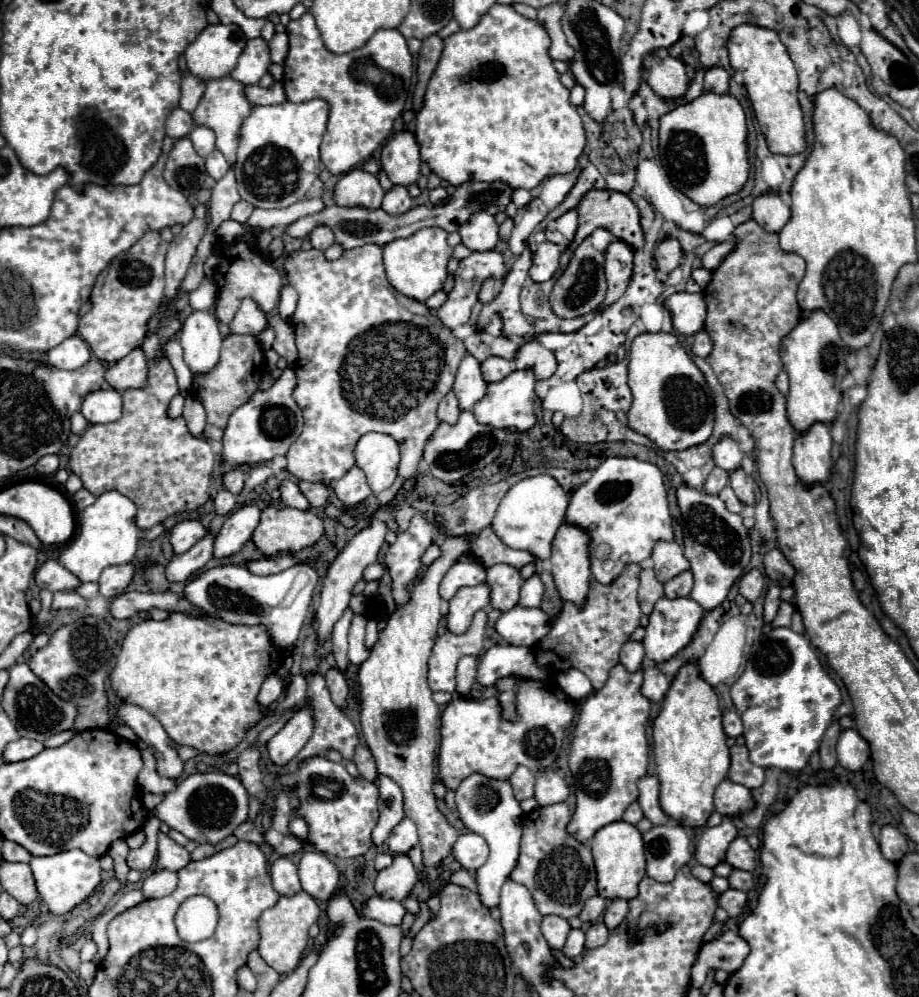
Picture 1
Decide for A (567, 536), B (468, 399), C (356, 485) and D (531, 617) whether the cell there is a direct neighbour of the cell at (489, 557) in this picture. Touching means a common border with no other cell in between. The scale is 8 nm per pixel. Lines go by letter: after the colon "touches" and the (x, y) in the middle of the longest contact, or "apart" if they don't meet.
A: apart
B: apart
C: apart
D: apart

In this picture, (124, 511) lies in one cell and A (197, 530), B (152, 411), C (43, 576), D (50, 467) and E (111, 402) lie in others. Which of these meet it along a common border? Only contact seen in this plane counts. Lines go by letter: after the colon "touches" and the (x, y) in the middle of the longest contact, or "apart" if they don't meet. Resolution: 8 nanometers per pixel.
A: apart
B: touches (128, 499)
C: touches (68, 569)
D: apart
E: apart

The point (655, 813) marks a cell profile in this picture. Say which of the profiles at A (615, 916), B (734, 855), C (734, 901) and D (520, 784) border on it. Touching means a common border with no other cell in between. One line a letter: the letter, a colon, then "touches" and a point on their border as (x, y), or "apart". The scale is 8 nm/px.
A: apart
B: apart
C: apart
D: apart

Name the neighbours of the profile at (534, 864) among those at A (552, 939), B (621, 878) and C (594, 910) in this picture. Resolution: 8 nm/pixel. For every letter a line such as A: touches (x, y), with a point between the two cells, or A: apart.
A: touches (556, 915)
B: touches (594, 867)
C: touches (584, 903)

